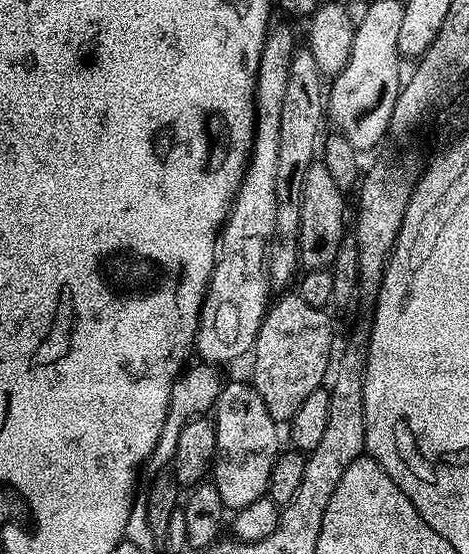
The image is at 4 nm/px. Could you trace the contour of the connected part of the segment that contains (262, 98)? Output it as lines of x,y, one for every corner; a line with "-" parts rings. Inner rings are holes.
284,23
277,27
275,24
264,38
256,74
256,128
252,134
252,149
248,152
248,166
244,169
236,198
228,208
228,218
220,228
216,264
212,266
208,291
200,306
194,351
197,356
201,355
199,358
205,364
223,365
242,358
244,354
247,356
256,346
258,329
264,320
264,312
270,306
268,244
276,231
278,132
282,100
286,84
290,81
290,61
297,46
295,33

